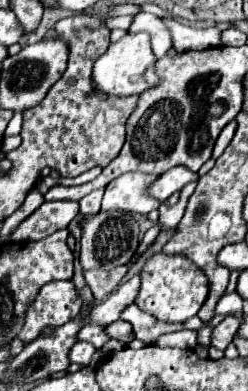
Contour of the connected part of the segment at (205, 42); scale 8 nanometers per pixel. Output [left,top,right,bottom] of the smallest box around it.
[162,18,220,52]

